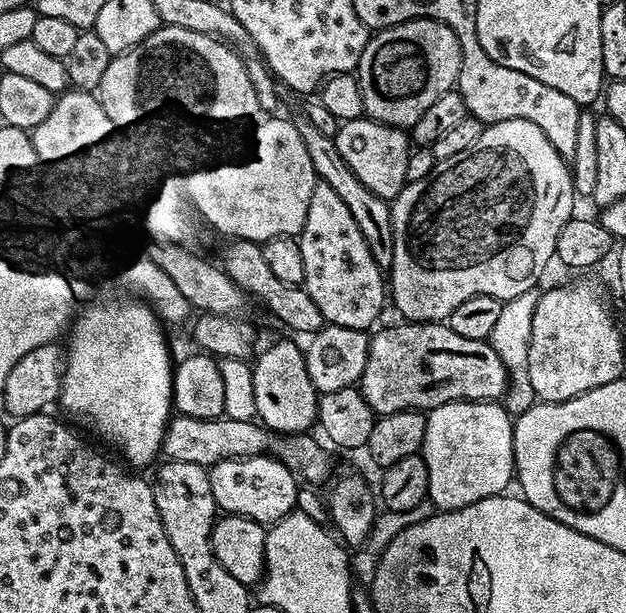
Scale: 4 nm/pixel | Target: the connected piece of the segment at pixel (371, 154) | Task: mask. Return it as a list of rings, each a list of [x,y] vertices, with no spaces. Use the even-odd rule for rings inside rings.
[[[363,116],[341,123],[333,139],[340,156],[344,156],[344,164],[352,168],[352,172],[369,192],[392,200],[406,187],[412,138],[403,127],[389,126],[383,122],[377,122],[374,118]]]

